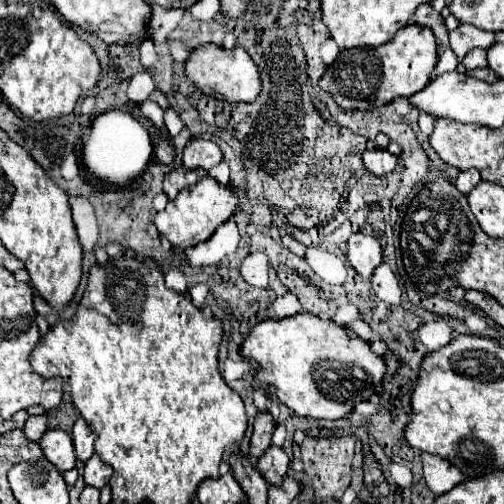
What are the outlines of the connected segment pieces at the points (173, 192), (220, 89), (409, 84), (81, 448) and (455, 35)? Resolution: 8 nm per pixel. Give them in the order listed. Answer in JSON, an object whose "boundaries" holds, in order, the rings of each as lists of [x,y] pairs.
{"boundaries":[[[[186,168],[170,170],[164,176],[164,192],[170,200],[174,200],[184,186],[190,186],[190,184],[198,182],[202,176],[206,176],[206,170],[186,170]]],[[[202,44],[192,50],[186,62],[186,74],[204,94],[226,102],[254,102],[262,92],[260,70],[244,48],[226,50],[218,44]]],[[[408,24],[382,46],[344,50],[340,58],[324,72],[320,86],[328,90],[334,100],[350,110],[372,110],[392,102],[396,96],[412,96],[428,86],[438,64],[438,44],[430,28]]],[[[78,418],[74,424],[74,446],[76,446],[76,456],[78,460],[86,462],[92,454],[94,454],[94,442],[96,442],[96,432],[90,428],[88,422],[84,422],[84,418]]],[[[460,24],[456,30],[450,32],[450,48],[456,52],[456,56],[460,60],[472,48],[490,48],[494,42],[496,42],[494,34],[490,34],[486,30],[478,30],[476,26]]]]}

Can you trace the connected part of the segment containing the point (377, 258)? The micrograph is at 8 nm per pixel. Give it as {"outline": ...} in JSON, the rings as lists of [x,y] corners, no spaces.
{"outline":[[[352,234],[348,240],[348,252],[346,252],[350,264],[354,270],[370,280],[374,270],[382,264],[382,246],[376,238],[366,234]]]}

